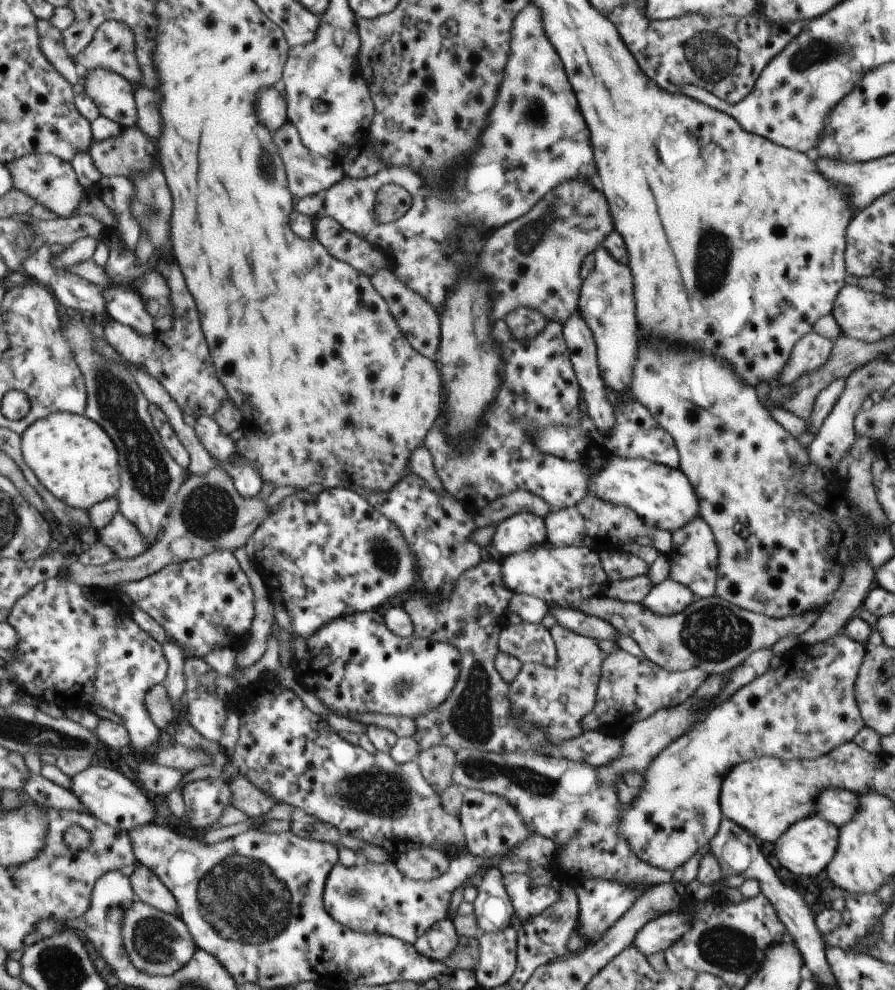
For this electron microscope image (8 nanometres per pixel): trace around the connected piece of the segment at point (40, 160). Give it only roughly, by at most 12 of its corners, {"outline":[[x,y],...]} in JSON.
{"outline":[[27,154],[15,189],[57,216],[76,216],[86,190],[71,164]]}

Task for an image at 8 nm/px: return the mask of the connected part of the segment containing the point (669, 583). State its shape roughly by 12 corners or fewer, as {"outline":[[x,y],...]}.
{"outline":[[667,578],[640,602],[674,615],[695,600],[690,587]]}

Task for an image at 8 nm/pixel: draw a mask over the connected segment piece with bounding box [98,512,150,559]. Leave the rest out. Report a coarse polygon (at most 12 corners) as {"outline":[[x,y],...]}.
{"outline":[[121,512],[99,531],[118,559],[150,547]]}

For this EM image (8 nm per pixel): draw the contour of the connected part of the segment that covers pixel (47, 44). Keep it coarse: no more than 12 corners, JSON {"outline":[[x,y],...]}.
{"outline":[[37,20],[41,50],[71,85],[83,81],[67,53],[63,32]]}

